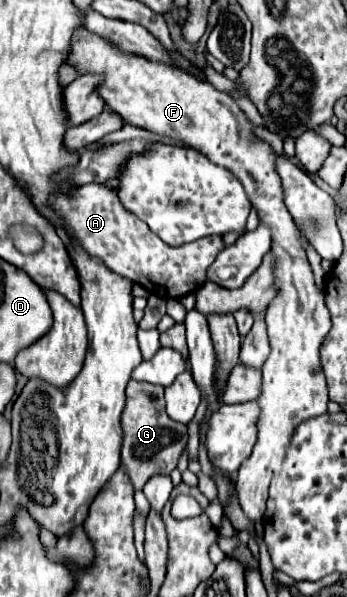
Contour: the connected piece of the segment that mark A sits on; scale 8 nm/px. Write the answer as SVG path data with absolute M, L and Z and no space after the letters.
M89 183L77 187L69 195L53 195L51 203L53 209L65 217L67 231L75 233L87 253L101 257L111 271L133 279L149 293L155 291L155 295L161 295L165 299L179 299L187 293L197 291L205 283L205 271L209 263L213 263L217 253L225 247L221 235L201 237L181 247L165 245L135 213L127 211L121 205L117 191L107 185Z

